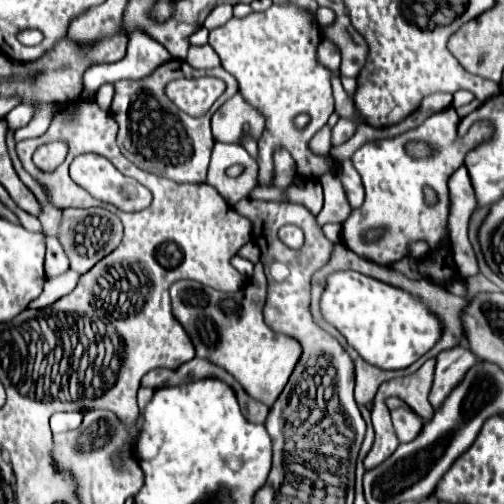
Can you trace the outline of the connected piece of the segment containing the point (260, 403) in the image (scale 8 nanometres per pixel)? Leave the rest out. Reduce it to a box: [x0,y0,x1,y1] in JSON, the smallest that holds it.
[137,264,300,424]

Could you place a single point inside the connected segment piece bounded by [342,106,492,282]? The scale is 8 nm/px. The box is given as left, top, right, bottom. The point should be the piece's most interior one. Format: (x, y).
(394, 181)

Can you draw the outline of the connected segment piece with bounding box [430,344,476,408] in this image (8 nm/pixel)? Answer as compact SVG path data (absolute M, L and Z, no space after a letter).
M462 344L442 350L436 358L436 372L434 372L434 384L430 390L430 404L438 408L438 404L444 402L444 398L450 394L450 390L464 378L466 370L474 366L476 356Z

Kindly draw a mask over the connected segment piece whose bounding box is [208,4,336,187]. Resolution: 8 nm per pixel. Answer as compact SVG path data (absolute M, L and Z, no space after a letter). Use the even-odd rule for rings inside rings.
M272 4L266 12L252 12L246 18L232 18L224 26L210 30L210 42L208 42L214 52L222 60L222 68L230 72L238 84L240 84L240 94L242 98L256 108L266 124L264 132L258 140L258 185L272 186L274 178L274 152L278 148L284 148L290 152L290 156L296 160L296 172L300 176L322 176L326 170L332 170L336 162L330 156L316 156L308 148L308 142L317 131L319 131L330 118L330 110L334 110L334 102L330 98L330 72L316 62L316 46L320 44L320 32L318 32L318 22L316 16L310 12L304 12L294 6L278 6ZM298 114L308 114L310 122L304 128L294 126L294 118Z

